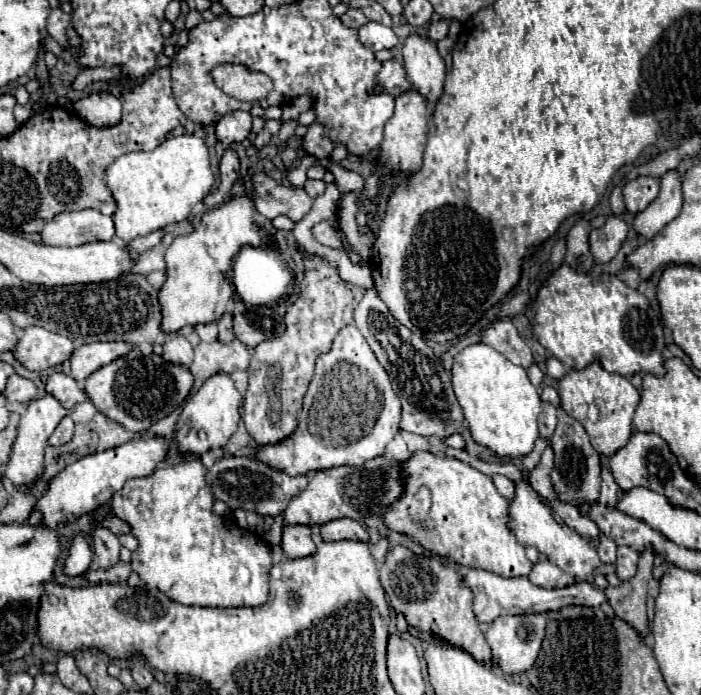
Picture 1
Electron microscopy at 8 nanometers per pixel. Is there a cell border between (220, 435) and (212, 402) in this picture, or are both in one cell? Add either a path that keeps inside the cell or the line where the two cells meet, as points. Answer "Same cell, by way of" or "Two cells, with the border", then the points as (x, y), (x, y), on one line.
Same cell, by way of (212, 420)

